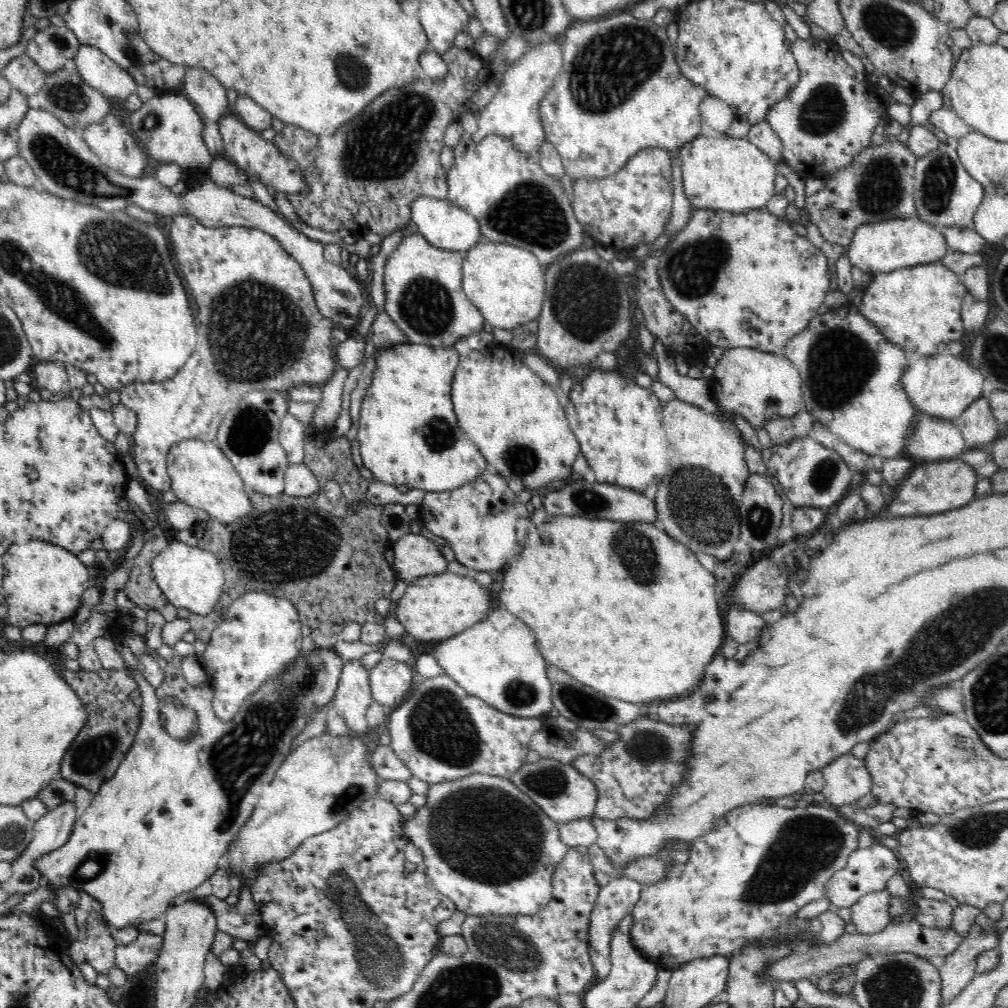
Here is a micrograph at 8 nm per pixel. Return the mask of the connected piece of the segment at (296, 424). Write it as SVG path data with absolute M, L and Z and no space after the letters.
M286 412L280 424L279 441L290 462L301 463L305 456L306 433L308 425L298 421L291 413Z

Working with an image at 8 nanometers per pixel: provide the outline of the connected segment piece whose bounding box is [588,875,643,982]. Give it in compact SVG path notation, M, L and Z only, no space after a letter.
M619 875L611 877L608 884L600 888L596 904L591 912L590 928L588 930L588 953L590 953L590 961L594 965L594 982L602 980L610 974L612 966L610 940L612 940L612 934L618 928L618 924L622 922L622 918L628 916L634 910L636 902L640 900L642 886L642 883L624 875Z

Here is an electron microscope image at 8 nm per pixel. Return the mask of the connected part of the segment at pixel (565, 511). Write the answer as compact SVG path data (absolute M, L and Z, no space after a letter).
M581 479L568 480L568 485L559 490L550 491L542 498L543 508L549 516L570 516L592 520L610 520L612 522L656 522L656 504L654 500L638 494L634 490L618 488L596 481L593 484Z

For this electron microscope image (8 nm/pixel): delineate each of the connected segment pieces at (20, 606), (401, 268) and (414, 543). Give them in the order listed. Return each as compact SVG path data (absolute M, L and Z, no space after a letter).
M40 540L14 544L14 548L4 553L4 578L2 578L2 591L6 594L8 610L8 622L21 630L32 624L46 626L60 622L71 621L80 609L84 592L92 586L90 569L78 559L74 553L62 549L58 545L46 543Z
M419 233L404 237L384 268L384 312L406 334L404 342L452 347L464 336L483 330L483 314L462 288L464 255L429 244Z
M408 533L390 545L393 548L394 578L399 576L406 583L420 577L442 574L447 571L448 559L438 545L423 535Z

